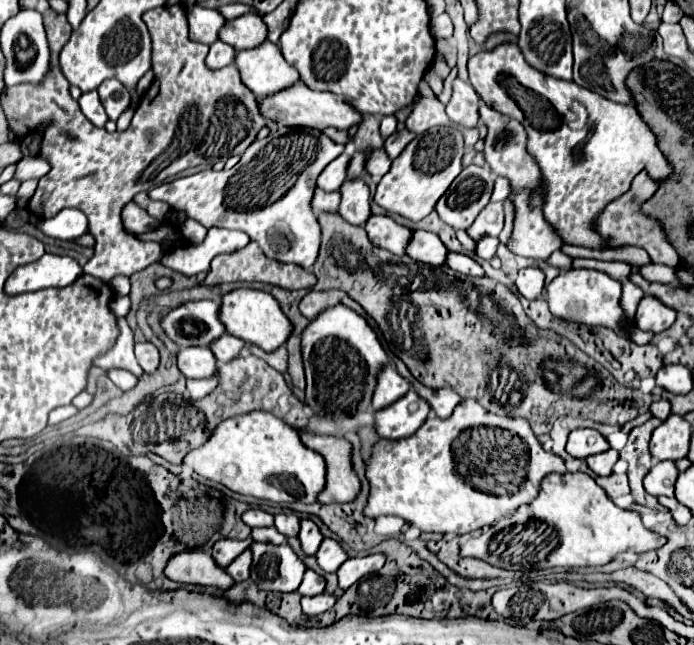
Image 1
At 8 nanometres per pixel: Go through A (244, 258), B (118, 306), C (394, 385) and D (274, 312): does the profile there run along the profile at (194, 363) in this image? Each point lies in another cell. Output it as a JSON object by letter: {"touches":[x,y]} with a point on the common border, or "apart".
{"A":"apart","B":"apart","C":"apart","D":"apart"}

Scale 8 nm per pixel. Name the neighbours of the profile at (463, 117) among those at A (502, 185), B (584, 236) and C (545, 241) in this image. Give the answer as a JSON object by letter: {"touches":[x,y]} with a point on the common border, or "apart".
{"A":"apart","B":{"touches":[476,91]},"C":{"touches":[479,112]}}

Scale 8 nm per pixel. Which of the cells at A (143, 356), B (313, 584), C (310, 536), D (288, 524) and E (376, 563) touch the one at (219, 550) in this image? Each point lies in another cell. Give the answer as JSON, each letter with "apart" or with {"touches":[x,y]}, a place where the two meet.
{"A":"apart","B":"apart","C":"apart","D":"apart","E":"apart"}

